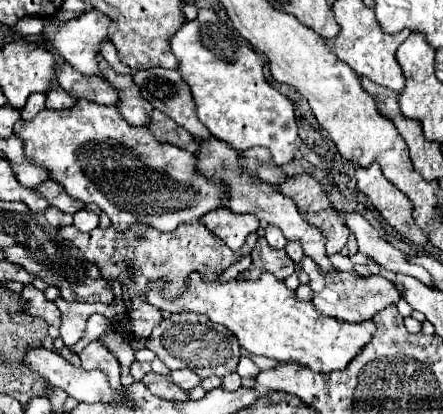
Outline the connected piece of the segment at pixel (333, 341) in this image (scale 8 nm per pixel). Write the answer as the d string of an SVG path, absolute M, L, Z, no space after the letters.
M191 274L189 290L183 296L171 300L165 300L161 296L163 288L163 282L151 282L147 286L149 304L175 314L205 314L213 322L227 326L245 350L273 358L277 362L297 362L299 366L305 366L313 372L335 372L347 368L349 362L371 342L375 334L373 320L351 324L315 312L311 302L297 302L295 292L287 290L283 280L277 280L271 274L263 274L255 282L243 282L233 278L225 284L203 282L199 274Z

